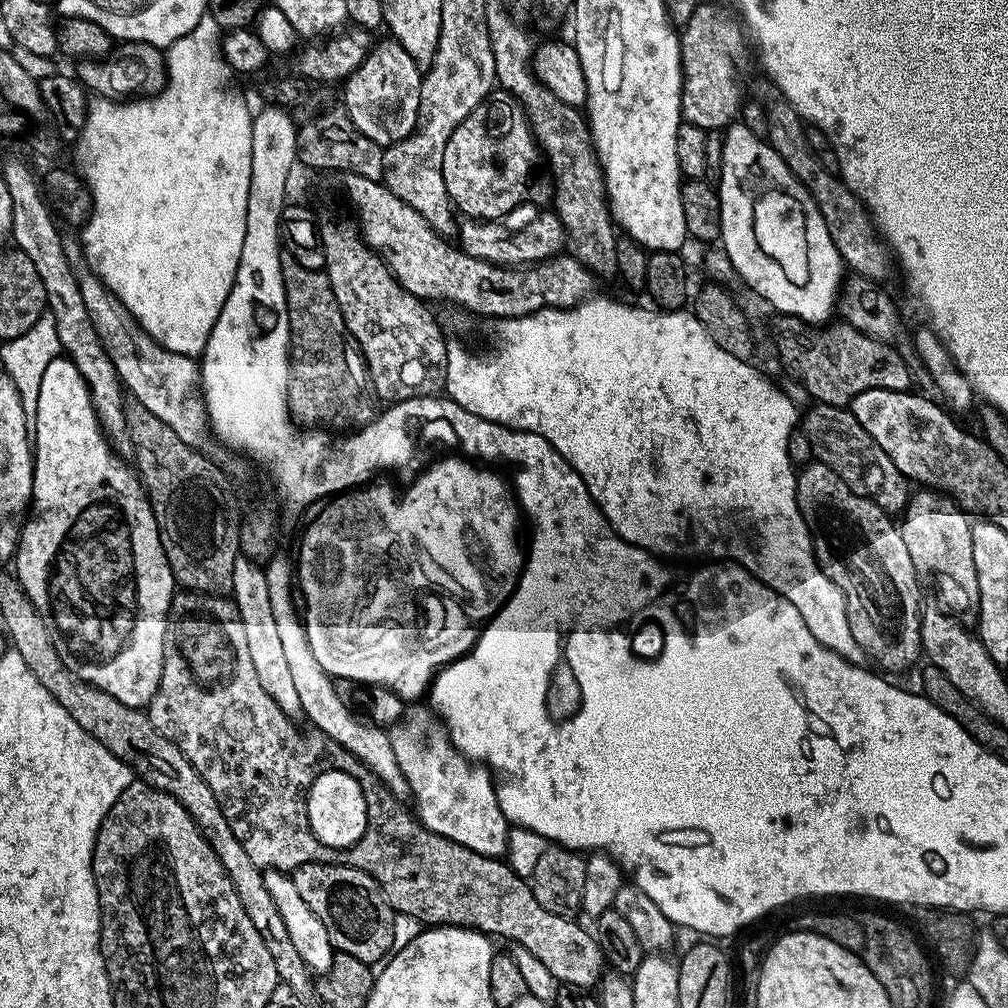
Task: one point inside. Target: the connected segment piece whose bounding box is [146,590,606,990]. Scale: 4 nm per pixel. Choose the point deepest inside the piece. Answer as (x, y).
(209, 702)

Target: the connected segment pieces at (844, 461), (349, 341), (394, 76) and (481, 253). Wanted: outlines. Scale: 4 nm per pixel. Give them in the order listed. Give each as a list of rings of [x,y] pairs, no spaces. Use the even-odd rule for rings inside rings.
[[[819,402],[811,406],[813,408],[805,416],[803,413],[802,431],[810,442],[813,457],[819,463],[830,466],[830,470],[834,470],[834,474],[838,474],[838,478],[842,478],[842,482],[850,486],[850,490],[875,500],[885,512],[903,513],[910,495],[909,481],[904,479],[898,466],[890,462],[886,450],[882,450],[882,446],[878,446],[878,442],[870,438],[866,430],[862,430],[862,422],[858,422],[858,418],[854,418],[847,407],[835,408]]]
[[[286,251],[280,253],[280,265],[282,266],[282,278],[284,279],[284,289],[286,290],[286,310],[288,311],[288,408],[292,413],[297,425],[315,426],[325,430],[359,430],[364,425],[375,420],[378,415],[378,400],[370,391],[370,381],[368,370],[364,362],[360,349],[356,347],[351,336],[348,335],[348,327],[342,318],[342,310],[334,298],[334,290],[328,281],[328,273],[323,270],[306,270],[302,262],[294,259],[294,254]]]
[[[393,40],[377,41],[358,70],[344,82],[343,107],[362,134],[380,147],[405,140],[416,128],[423,73],[410,54]]]
[[[555,211],[540,212],[529,224],[521,228],[507,228],[507,223],[498,220],[473,220],[464,218],[458,224],[458,247],[461,252],[470,254],[482,262],[490,262],[507,268],[519,268],[526,264],[537,264],[559,256],[565,251],[566,237],[562,222]]]

